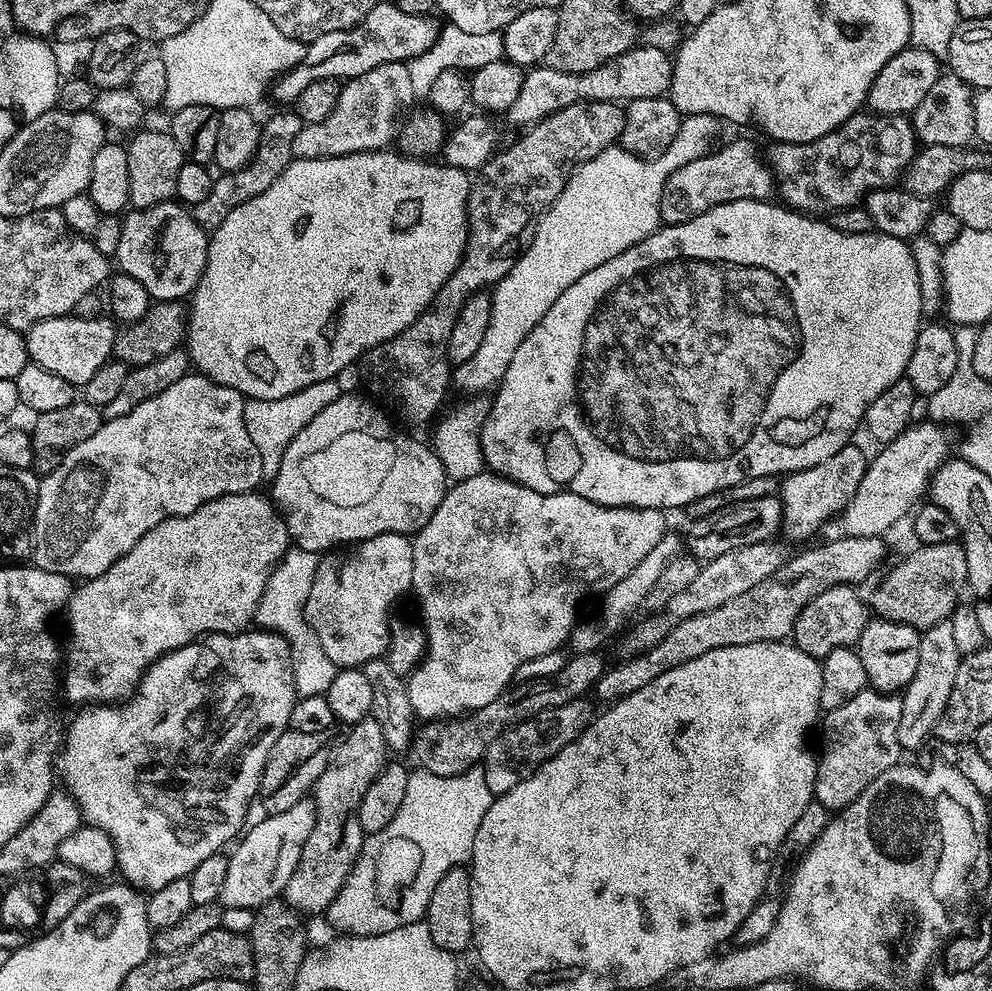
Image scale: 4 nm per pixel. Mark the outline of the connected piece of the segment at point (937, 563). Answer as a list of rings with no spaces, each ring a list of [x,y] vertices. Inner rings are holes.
[[[959,539],[937,544],[920,544],[880,580],[872,592],[870,608],[877,617],[904,623],[917,630],[945,623],[961,603],[960,591],[967,585],[966,550]]]

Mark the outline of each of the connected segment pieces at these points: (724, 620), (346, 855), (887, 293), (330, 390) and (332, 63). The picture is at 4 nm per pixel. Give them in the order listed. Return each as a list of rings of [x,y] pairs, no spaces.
[[[879,536],[838,538],[819,542],[805,552],[797,551],[786,566],[774,570],[774,574],[758,582],[758,586],[718,606],[718,610],[706,610],[706,614],[694,614],[694,618],[678,622],[678,626],[674,626],[674,630],[670,630],[670,634],[653,648],[629,655],[629,660],[614,668],[609,667],[596,683],[595,696],[614,704],[632,696],[634,690],[646,688],[658,678],[658,674],[672,672],[674,666],[688,664],[694,658],[709,655],[719,648],[747,648],[754,642],[787,641],[800,611],[822,594],[822,590],[830,590],[839,584],[859,585],[859,580],[866,579],[883,562],[884,542]]]
[[[371,715],[351,725],[345,732],[348,733],[344,741],[341,744],[339,741],[333,747],[330,762],[316,783],[314,830],[310,830],[310,838],[306,838],[306,846],[302,846],[302,858],[298,858],[298,866],[294,874],[290,874],[290,882],[286,882],[282,893],[285,902],[301,914],[327,913],[334,898],[338,898],[338,890],[342,890],[364,845],[366,833],[356,813],[362,802],[362,794],[370,790],[370,782],[378,778],[389,759],[390,743],[383,736],[382,726]]]
[[[739,200],[738,202],[726,202],[722,206],[714,206],[702,214],[690,218],[685,224],[670,224],[657,228],[642,242],[638,242],[627,248],[622,254],[610,258],[610,262],[602,262],[602,266],[590,270],[590,274],[582,274],[582,278],[578,278],[578,282],[574,282],[574,286],[570,286],[570,290],[566,290],[560,295],[558,302],[554,302],[554,306],[550,306],[550,310],[546,310],[542,322],[538,322],[538,326],[534,326],[534,330],[530,330],[530,334],[526,334],[526,338],[518,346],[518,350],[514,350],[514,358],[510,358],[510,366],[506,366],[506,374],[500,379],[494,392],[496,401],[493,399],[489,403],[488,417],[484,419],[484,425],[480,431],[480,446],[487,471],[506,480],[512,480],[515,484],[526,486],[535,492],[542,494],[569,492],[607,508],[669,510],[668,508],[684,508],[687,504],[694,503],[696,496],[712,496],[715,492],[722,491],[723,488],[732,488],[735,484],[742,483],[744,476],[748,480],[756,480],[759,476],[778,475],[777,477],[779,477],[781,474],[809,468],[818,462],[826,462],[826,458],[830,458],[830,454],[834,454],[836,449],[841,447],[842,442],[849,439],[848,431],[854,431],[856,423],[858,426],[863,421],[869,404],[905,375],[905,366],[911,356],[911,350],[914,348],[916,333],[922,327],[918,270],[908,240],[899,240],[875,230],[843,232],[840,228],[831,228],[830,225],[823,224],[820,221],[823,219],[801,214],[787,206],[781,206],[779,203],[776,203],[777,205],[772,203],[768,200]]]
[[[336,380],[326,382],[314,382],[314,386],[306,386],[306,390],[298,390],[294,394],[286,394],[286,398],[274,398],[273,400],[250,400],[244,402],[244,421],[246,422],[246,434],[250,434],[250,442],[258,450],[258,458],[262,458],[262,470],[265,477],[275,476],[278,466],[282,462],[282,454],[288,443],[330,402],[334,402],[341,396]]]
[[[382,2],[354,27],[322,34],[311,41],[306,58],[302,58],[298,66],[276,76],[270,96],[272,92],[273,98],[280,103],[277,105],[288,106],[298,98],[298,94],[302,94],[302,90],[306,90],[306,86],[310,86],[310,82],[318,82],[322,78],[347,82],[358,74],[366,74],[366,70],[374,70],[374,66],[407,62],[421,56],[438,35],[437,25],[432,25],[430,21],[428,16],[406,14],[395,2]]]

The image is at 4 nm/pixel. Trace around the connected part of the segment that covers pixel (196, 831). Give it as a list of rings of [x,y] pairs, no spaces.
[[[245,630],[235,634],[209,634],[191,644],[182,646],[178,650],[168,652],[166,655],[161,656],[160,659],[154,661],[148,671],[144,673],[142,679],[140,679],[140,689],[135,693],[134,698],[129,699],[127,702],[121,703],[119,706],[100,706],[100,707],[87,707],[85,710],[79,711],[80,713],[74,720],[74,724],[63,733],[62,736],[62,751],[58,756],[58,776],[64,779],[63,787],[71,793],[80,805],[82,816],[89,825],[106,830],[106,834],[110,834],[117,847],[117,863],[119,875],[124,875],[123,879],[127,881],[129,885],[135,886],[137,889],[143,890],[145,893],[151,894],[157,892],[162,886],[166,886],[168,880],[182,880],[191,876],[192,871],[198,866],[198,862],[203,862],[206,858],[217,855],[221,851],[220,848],[227,840],[235,841],[237,837],[241,835],[242,829],[245,827],[244,819],[248,816],[248,803],[257,799],[260,791],[260,775],[262,770],[266,766],[267,752],[270,750],[270,746],[274,746],[274,742],[278,742],[278,738],[283,732],[289,731],[288,723],[290,722],[290,710],[292,705],[296,703],[298,699],[298,693],[294,686],[294,670],[292,669],[292,651],[288,643],[281,638],[277,632],[270,632],[267,630]]]

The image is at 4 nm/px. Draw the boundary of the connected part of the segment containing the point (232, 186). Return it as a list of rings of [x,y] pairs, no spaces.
[[[295,110],[276,111],[280,112],[274,113],[268,121],[263,121],[260,141],[252,160],[241,169],[217,175],[210,187],[210,194],[202,202],[190,208],[198,226],[202,226],[205,230],[222,226],[226,214],[230,214],[230,210],[234,210],[234,206],[242,206],[242,202],[250,202],[250,198],[258,198],[258,194],[262,194],[262,190],[274,186],[274,178],[278,178],[278,174],[282,174],[282,170],[286,170],[286,166],[292,163],[294,138],[298,138],[298,134],[305,125],[302,118],[298,118]]]

